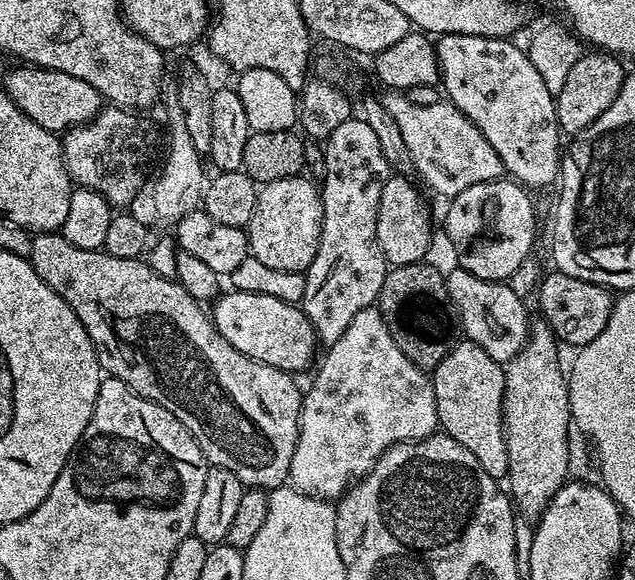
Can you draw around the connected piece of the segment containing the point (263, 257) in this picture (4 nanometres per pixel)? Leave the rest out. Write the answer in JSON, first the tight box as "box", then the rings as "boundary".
{"box":[246,174,324,272],"boundary":[[[303,174],[294,177],[282,177],[282,181],[270,181],[259,188],[256,208],[246,226],[251,258],[263,261],[274,269],[307,272],[308,266],[314,261],[314,253],[318,253],[324,210],[320,200],[320,187],[304,178]]]}

